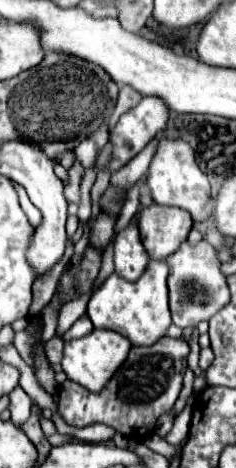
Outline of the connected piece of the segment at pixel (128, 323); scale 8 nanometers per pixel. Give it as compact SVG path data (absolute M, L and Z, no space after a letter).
M151 260L147 270L137 282L127 282L111 274L103 286L91 296L87 314L95 328L105 328L123 334L133 346L151 346L167 334L171 326L171 312L167 300L167 264L163 260Z

